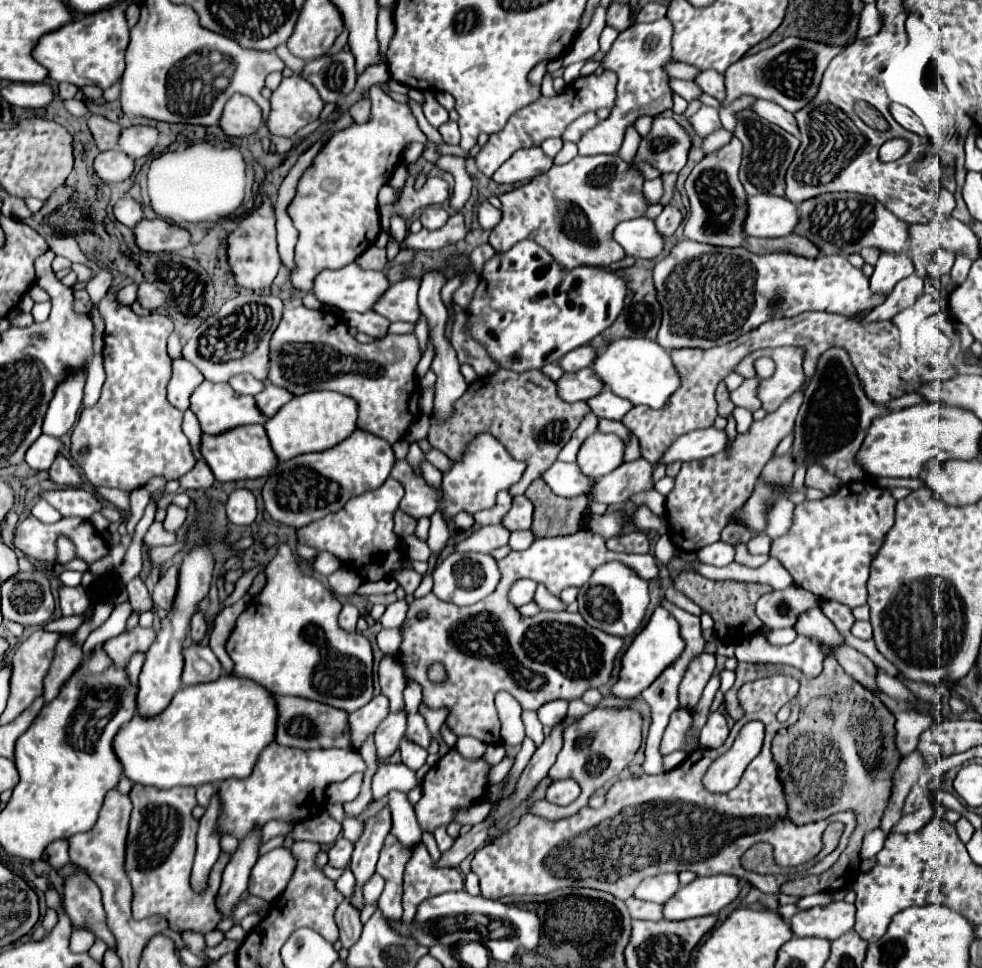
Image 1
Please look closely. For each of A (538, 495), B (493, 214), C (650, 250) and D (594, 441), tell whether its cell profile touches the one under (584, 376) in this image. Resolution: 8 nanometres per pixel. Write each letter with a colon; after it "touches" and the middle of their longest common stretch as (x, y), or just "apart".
A: apart
B: apart
C: apart
D: apart

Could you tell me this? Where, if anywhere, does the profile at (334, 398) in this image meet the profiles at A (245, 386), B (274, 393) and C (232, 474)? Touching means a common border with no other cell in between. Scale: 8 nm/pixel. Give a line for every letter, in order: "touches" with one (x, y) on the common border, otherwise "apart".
A: apart
B: touches (281, 407)
C: touches (270, 443)

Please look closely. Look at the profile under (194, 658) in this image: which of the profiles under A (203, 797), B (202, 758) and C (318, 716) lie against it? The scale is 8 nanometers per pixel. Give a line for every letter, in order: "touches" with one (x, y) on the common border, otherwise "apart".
A: apart
B: touches (203, 682)
C: apart

